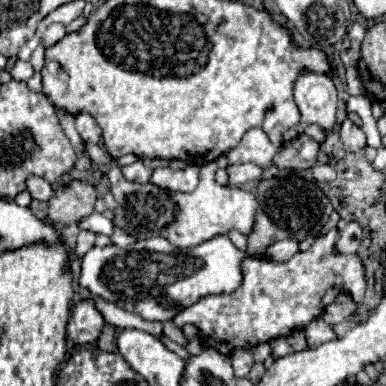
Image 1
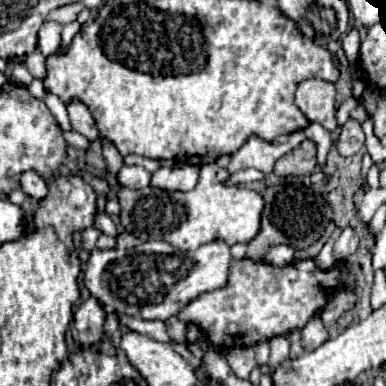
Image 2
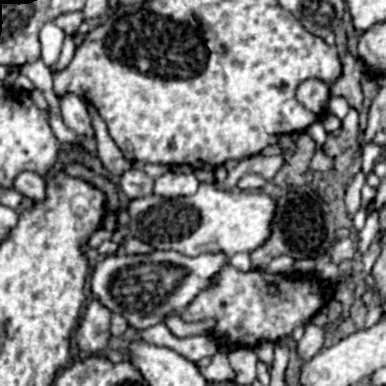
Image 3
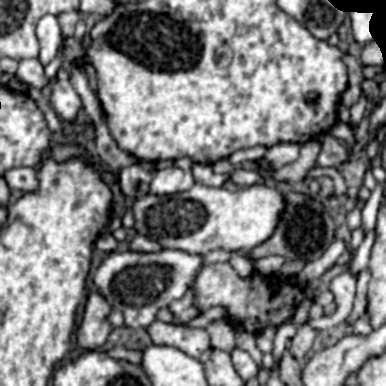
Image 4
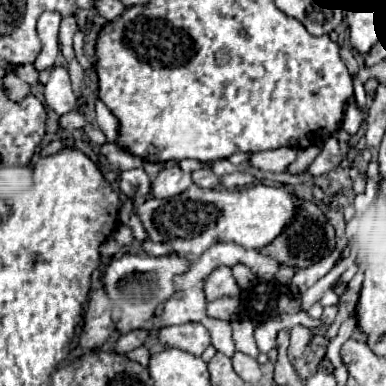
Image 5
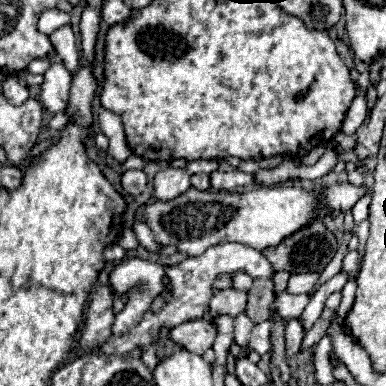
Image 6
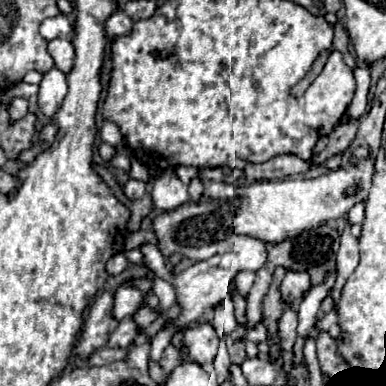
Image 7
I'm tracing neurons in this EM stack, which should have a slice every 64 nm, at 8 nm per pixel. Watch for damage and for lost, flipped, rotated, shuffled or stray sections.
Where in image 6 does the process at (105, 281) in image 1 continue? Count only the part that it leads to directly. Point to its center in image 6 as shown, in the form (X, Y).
(141, 282)

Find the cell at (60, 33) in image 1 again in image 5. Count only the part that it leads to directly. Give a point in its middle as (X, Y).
(49, 23)

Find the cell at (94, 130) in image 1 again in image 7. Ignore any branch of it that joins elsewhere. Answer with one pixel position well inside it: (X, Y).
(52, 93)

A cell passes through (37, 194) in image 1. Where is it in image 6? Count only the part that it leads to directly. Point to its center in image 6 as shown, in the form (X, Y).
(12, 177)

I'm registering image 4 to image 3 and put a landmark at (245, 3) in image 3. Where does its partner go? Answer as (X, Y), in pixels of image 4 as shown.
(248, 8)

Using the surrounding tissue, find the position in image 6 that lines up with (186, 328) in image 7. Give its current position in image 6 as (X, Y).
(187, 320)

